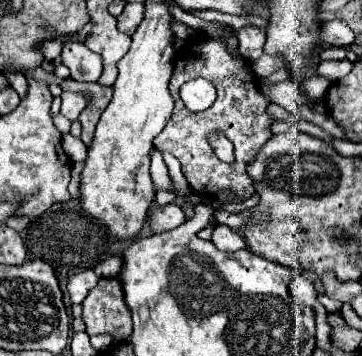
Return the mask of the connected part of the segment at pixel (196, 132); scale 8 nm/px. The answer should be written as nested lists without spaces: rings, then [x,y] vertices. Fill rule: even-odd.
[[[206,33],[198,35],[196,39],[188,41],[176,57],[174,73],[170,79],[170,93],[176,101],[174,113],[162,129],[162,133],[154,139],[154,147],[160,151],[170,151],[180,161],[188,185],[200,195],[212,197],[222,191],[228,191],[236,193],[236,197],[252,197],[254,185],[246,175],[246,165],[254,159],[258,149],[272,137],[270,125],[274,119],[268,115],[270,101],[260,93],[256,77],[248,69],[248,63],[242,59],[242,55],[232,53],[222,41],[222,37],[210,37]],[[194,77],[208,79],[214,87],[218,87],[218,99],[210,109],[202,113],[190,113],[178,95],[180,85]],[[210,131],[222,131],[228,139],[232,139],[236,157],[234,163],[226,165],[214,155],[214,151],[210,151],[210,145],[206,143],[206,135]]]

